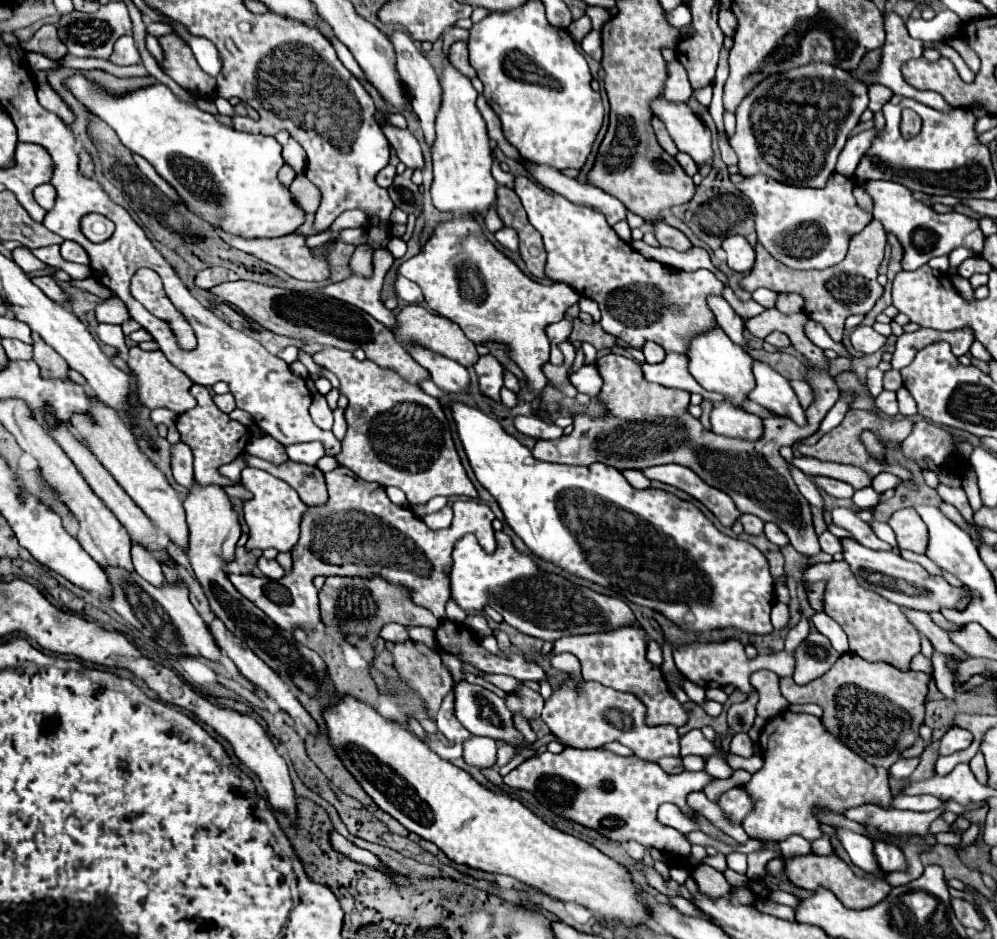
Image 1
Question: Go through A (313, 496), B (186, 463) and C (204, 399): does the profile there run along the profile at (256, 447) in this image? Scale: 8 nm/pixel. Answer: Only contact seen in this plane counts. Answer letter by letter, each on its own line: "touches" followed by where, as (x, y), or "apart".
A: touches (265, 459)
B: apart
C: touches (246, 444)

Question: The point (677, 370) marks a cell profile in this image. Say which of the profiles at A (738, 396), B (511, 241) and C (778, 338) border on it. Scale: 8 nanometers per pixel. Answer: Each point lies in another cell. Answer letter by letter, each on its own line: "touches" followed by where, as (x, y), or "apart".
A: touches (699, 383)
B: apart
C: apart

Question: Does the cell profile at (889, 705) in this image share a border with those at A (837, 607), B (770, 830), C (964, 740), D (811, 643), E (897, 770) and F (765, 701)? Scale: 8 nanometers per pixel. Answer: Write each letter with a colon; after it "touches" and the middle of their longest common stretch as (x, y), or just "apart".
A: touches (879, 661)
B: touches (849, 748)
C: apart
D: touches (817, 677)
E: touches (894, 762)
F: touches (782, 693)

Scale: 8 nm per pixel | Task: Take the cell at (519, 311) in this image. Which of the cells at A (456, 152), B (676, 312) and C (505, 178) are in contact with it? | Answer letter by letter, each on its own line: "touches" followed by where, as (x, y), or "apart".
A: touches (463, 217)
B: touches (569, 285)
C: apart

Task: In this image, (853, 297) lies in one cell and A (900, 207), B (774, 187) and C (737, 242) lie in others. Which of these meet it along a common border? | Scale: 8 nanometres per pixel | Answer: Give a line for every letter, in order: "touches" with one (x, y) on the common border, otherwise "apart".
A: touches (881, 223)
B: touches (811, 268)
C: touches (754, 262)

